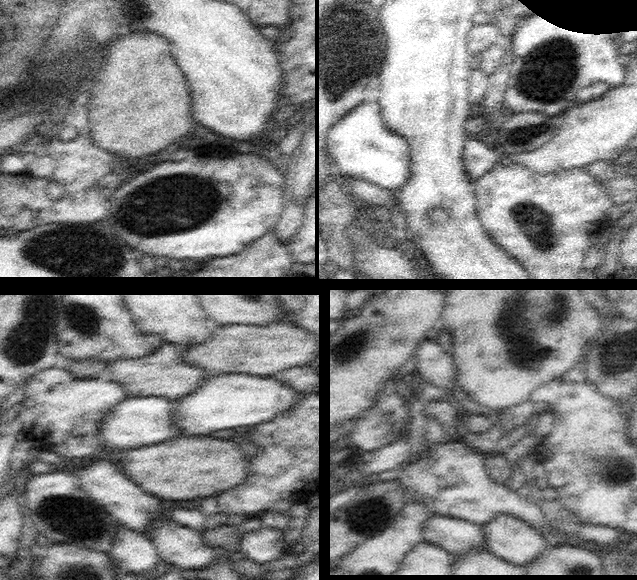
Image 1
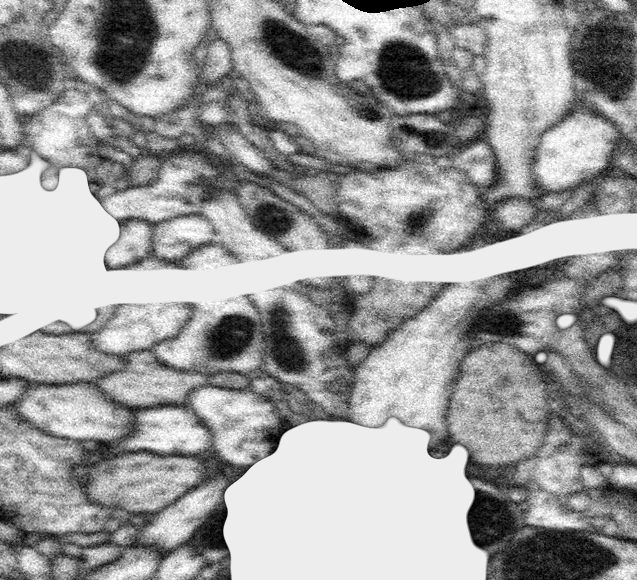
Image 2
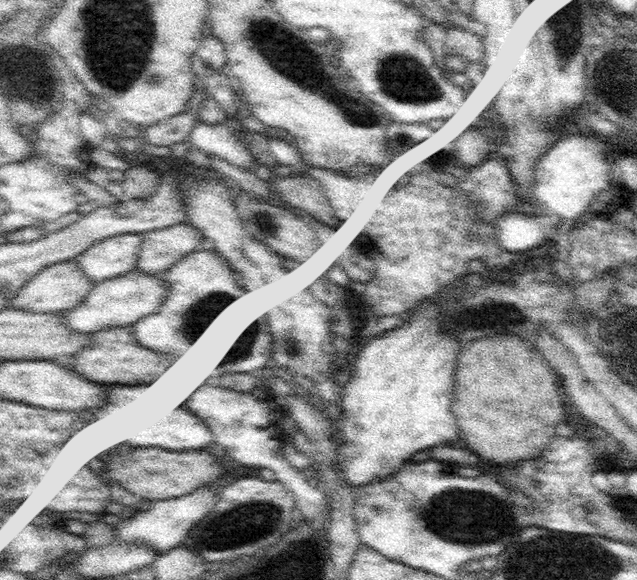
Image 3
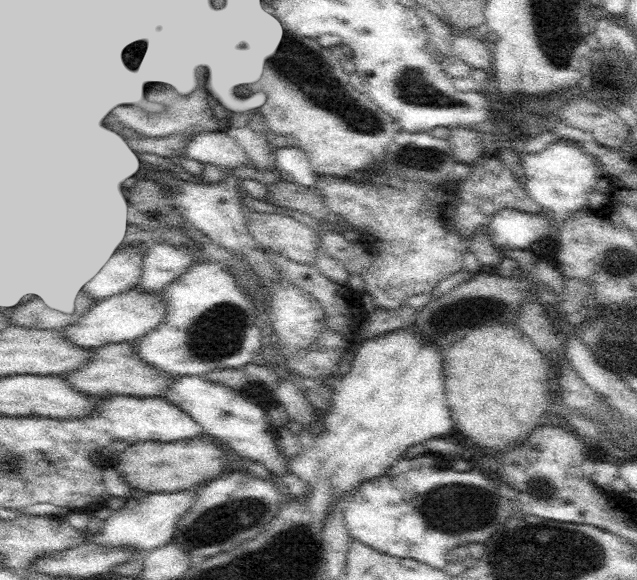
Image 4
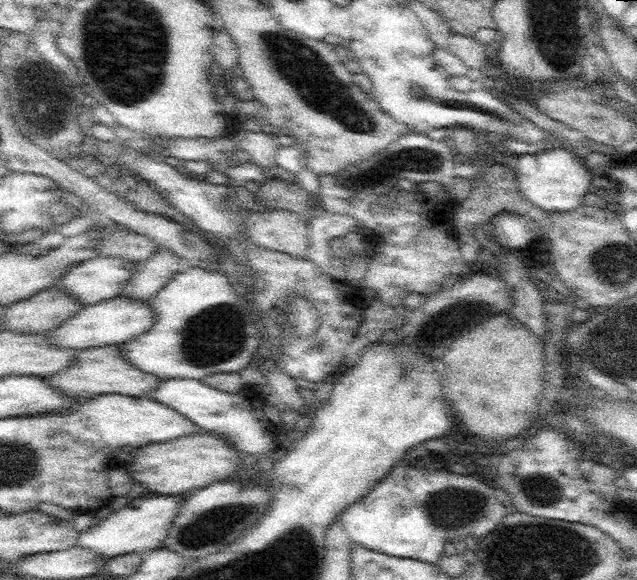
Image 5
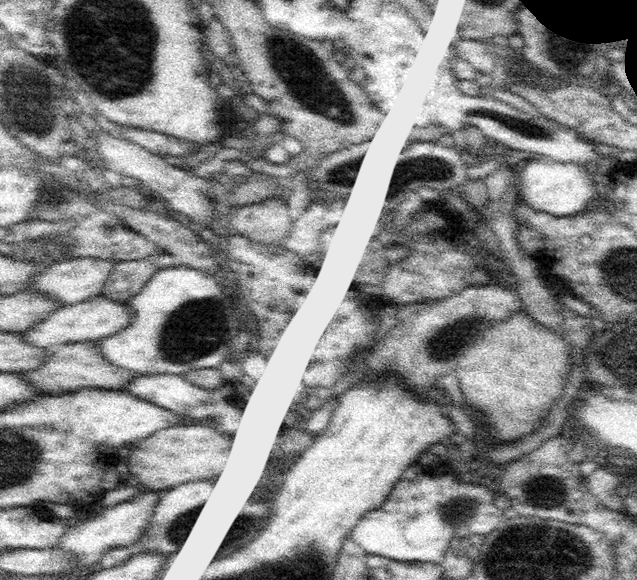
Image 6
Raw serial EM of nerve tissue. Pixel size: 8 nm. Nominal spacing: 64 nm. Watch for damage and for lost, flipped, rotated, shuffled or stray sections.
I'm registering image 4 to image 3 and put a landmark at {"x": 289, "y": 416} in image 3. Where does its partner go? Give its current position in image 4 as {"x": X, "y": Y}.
{"x": 282, "y": 409}

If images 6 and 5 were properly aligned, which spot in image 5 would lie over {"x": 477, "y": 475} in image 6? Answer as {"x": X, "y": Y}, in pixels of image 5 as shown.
{"x": 470, "y": 472}

